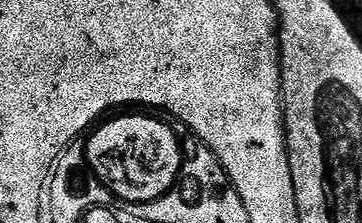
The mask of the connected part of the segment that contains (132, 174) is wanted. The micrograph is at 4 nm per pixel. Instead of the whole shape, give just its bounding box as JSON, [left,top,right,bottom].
[86,117,182,203]

